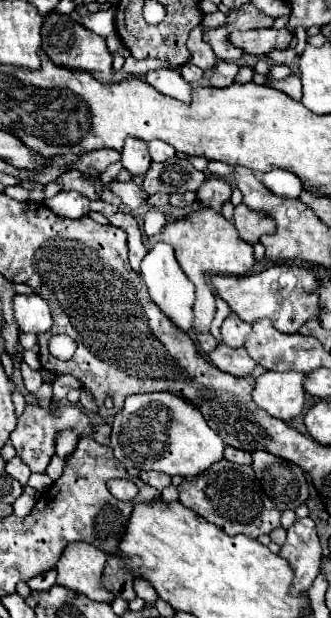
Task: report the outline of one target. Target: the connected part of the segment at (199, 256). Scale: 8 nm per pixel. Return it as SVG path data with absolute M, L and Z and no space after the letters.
M203 207L199 211L191 211L189 215L181 219L169 221L161 231L161 241L169 243L175 251L175 257L185 271L185 275L193 281L197 287L197 299L193 305L195 323L193 327L199 331L209 331L209 325L215 317L215 297L207 283L207 275L247 275L251 273L251 267L255 265L253 257L253 245L245 243L231 221L227 221L221 213L209 211L209 207Z

